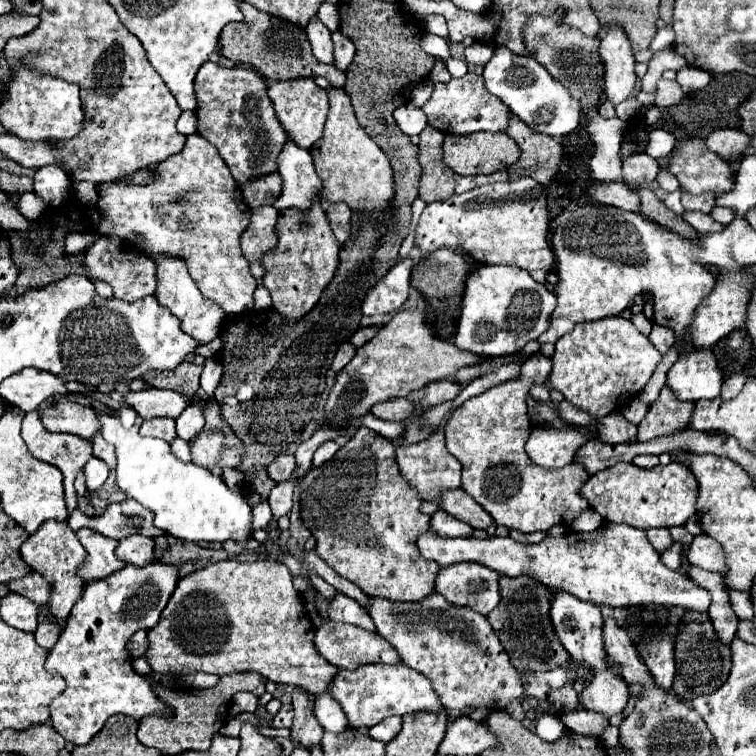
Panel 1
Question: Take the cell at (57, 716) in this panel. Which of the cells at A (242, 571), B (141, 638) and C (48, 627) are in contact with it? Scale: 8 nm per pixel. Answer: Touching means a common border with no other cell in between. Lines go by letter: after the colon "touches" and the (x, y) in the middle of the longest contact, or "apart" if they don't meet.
A: touches (165, 606)
B: touches (129, 640)
C: touches (57, 639)

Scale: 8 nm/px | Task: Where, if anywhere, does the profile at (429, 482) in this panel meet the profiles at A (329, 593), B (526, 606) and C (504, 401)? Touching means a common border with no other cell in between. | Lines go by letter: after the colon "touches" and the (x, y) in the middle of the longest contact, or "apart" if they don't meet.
A: apart
B: apart
C: touches (453, 456)

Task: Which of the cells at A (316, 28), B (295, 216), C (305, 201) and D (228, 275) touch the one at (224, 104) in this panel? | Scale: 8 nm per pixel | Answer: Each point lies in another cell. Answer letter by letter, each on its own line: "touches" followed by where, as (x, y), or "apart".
A: apart
B: apart
C: touches (278, 154)
D: touches (221, 157)

